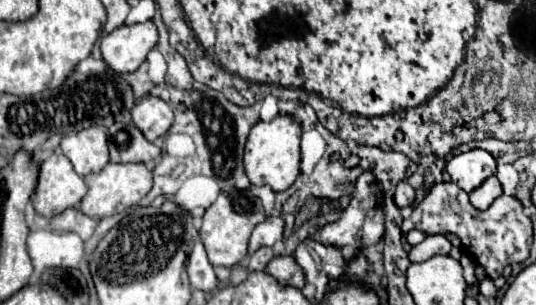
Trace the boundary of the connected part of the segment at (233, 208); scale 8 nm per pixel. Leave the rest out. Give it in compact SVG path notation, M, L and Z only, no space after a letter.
M234 190L234 192L220 192L218 200L206 208L206 214L202 218L200 236L204 242L204 248L208 252L212 266L234 266L238 264L246 252L248 252L248 238L252 230L266 220L264 206L260 198L256 198L250 190Z

